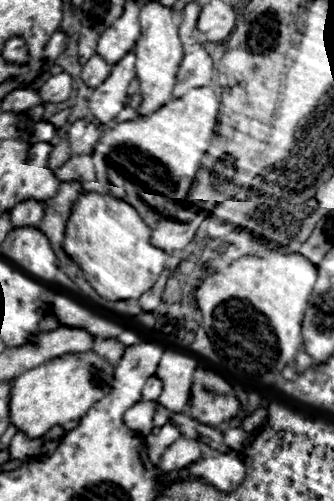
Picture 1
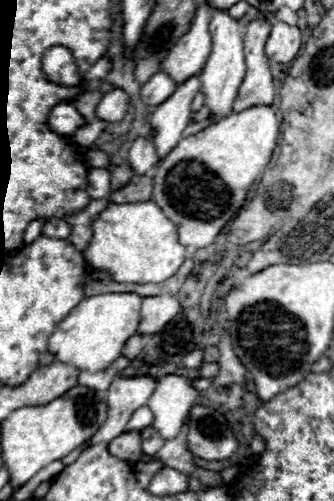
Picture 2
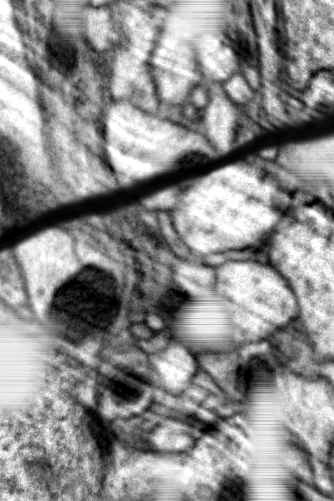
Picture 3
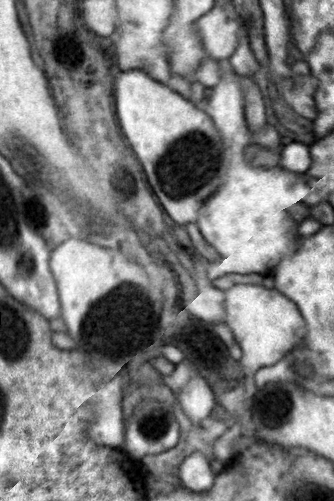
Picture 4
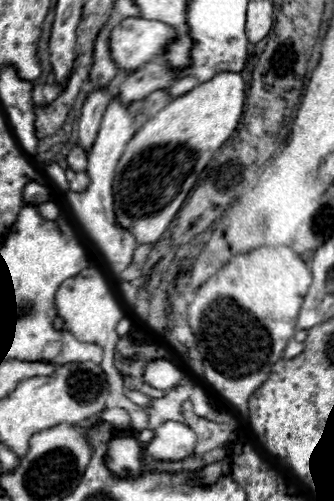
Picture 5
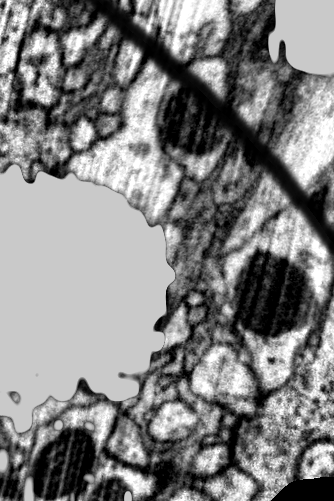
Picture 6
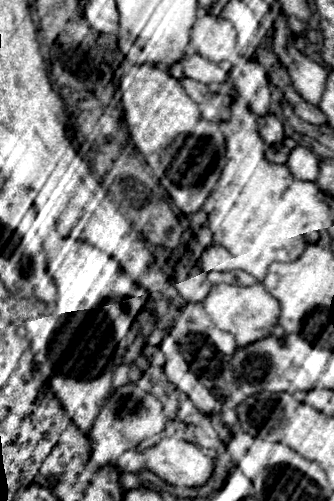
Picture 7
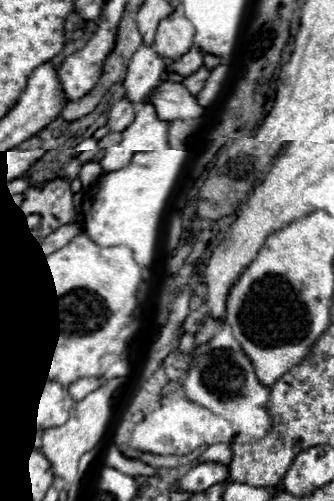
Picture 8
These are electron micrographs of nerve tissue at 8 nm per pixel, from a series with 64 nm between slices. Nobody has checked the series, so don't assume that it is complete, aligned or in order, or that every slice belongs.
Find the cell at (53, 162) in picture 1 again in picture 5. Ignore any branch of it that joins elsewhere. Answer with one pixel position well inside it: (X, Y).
(78, 159)

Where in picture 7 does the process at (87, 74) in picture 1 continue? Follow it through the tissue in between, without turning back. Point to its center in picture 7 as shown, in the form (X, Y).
(242, 19)

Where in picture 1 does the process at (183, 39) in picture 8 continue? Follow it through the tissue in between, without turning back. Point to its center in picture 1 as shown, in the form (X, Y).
(116, 42)

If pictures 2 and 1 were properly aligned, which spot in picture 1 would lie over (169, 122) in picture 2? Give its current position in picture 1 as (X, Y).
(110, 103)

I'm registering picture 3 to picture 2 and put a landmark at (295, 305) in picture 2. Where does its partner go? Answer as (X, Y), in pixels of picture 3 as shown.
(65, 272)

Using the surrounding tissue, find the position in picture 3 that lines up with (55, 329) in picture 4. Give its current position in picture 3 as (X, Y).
(20, 315)

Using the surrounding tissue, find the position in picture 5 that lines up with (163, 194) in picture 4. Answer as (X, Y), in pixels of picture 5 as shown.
(177, 197)

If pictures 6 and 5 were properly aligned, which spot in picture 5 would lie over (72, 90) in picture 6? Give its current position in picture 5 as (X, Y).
(46, 137)

